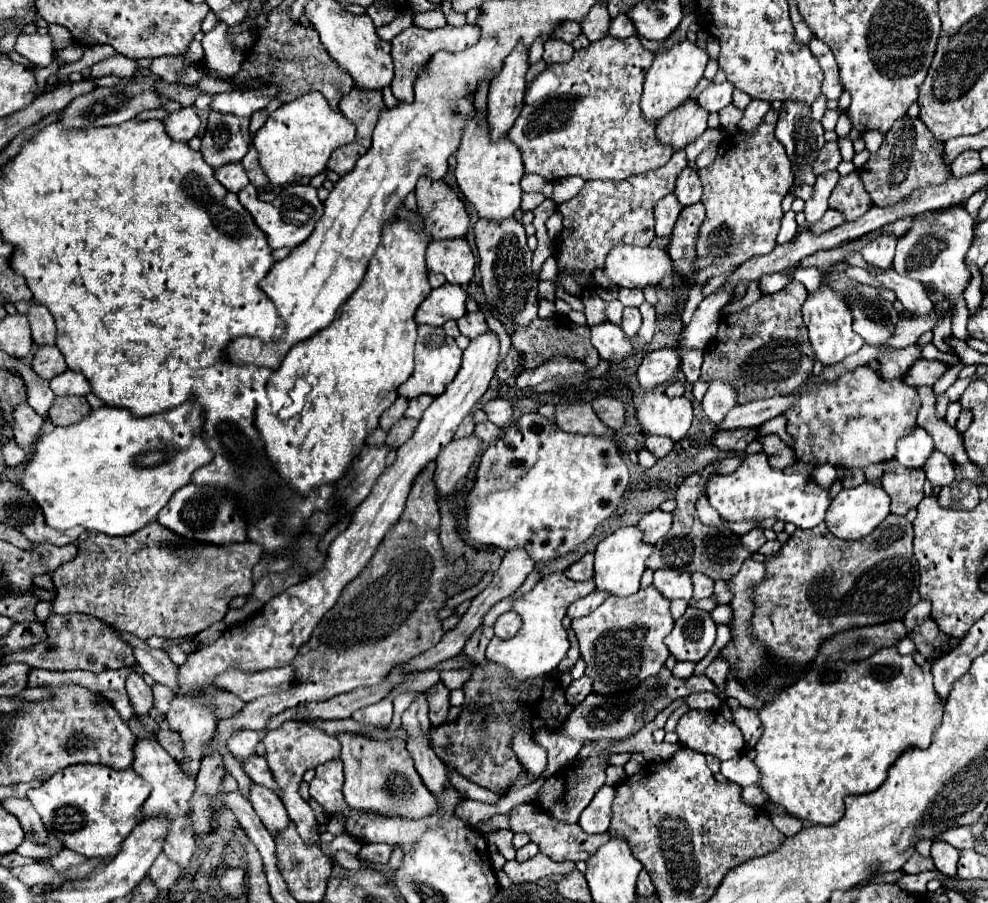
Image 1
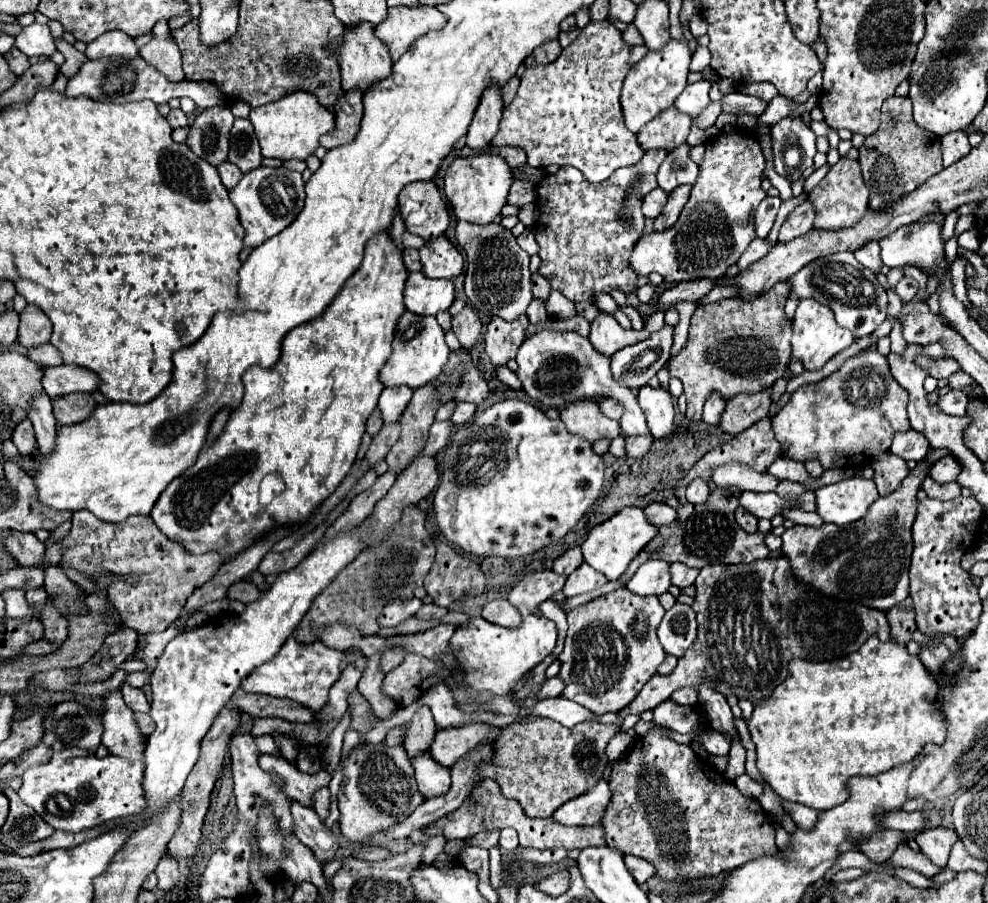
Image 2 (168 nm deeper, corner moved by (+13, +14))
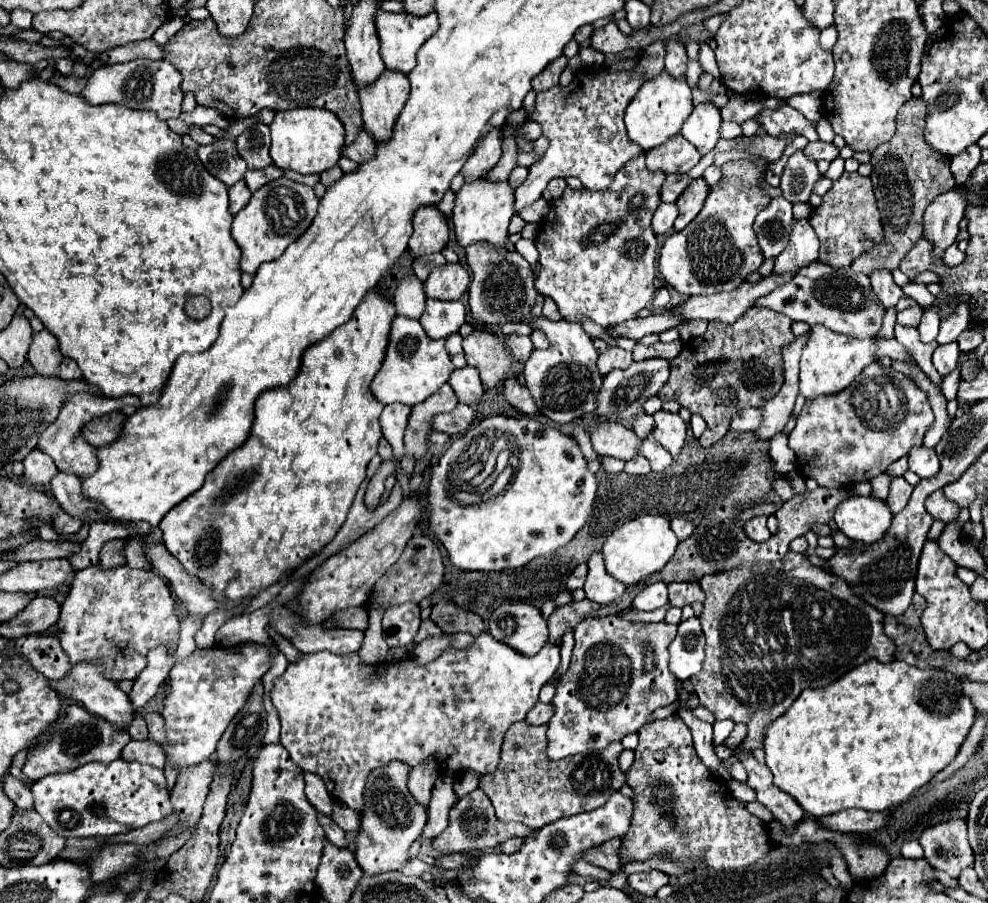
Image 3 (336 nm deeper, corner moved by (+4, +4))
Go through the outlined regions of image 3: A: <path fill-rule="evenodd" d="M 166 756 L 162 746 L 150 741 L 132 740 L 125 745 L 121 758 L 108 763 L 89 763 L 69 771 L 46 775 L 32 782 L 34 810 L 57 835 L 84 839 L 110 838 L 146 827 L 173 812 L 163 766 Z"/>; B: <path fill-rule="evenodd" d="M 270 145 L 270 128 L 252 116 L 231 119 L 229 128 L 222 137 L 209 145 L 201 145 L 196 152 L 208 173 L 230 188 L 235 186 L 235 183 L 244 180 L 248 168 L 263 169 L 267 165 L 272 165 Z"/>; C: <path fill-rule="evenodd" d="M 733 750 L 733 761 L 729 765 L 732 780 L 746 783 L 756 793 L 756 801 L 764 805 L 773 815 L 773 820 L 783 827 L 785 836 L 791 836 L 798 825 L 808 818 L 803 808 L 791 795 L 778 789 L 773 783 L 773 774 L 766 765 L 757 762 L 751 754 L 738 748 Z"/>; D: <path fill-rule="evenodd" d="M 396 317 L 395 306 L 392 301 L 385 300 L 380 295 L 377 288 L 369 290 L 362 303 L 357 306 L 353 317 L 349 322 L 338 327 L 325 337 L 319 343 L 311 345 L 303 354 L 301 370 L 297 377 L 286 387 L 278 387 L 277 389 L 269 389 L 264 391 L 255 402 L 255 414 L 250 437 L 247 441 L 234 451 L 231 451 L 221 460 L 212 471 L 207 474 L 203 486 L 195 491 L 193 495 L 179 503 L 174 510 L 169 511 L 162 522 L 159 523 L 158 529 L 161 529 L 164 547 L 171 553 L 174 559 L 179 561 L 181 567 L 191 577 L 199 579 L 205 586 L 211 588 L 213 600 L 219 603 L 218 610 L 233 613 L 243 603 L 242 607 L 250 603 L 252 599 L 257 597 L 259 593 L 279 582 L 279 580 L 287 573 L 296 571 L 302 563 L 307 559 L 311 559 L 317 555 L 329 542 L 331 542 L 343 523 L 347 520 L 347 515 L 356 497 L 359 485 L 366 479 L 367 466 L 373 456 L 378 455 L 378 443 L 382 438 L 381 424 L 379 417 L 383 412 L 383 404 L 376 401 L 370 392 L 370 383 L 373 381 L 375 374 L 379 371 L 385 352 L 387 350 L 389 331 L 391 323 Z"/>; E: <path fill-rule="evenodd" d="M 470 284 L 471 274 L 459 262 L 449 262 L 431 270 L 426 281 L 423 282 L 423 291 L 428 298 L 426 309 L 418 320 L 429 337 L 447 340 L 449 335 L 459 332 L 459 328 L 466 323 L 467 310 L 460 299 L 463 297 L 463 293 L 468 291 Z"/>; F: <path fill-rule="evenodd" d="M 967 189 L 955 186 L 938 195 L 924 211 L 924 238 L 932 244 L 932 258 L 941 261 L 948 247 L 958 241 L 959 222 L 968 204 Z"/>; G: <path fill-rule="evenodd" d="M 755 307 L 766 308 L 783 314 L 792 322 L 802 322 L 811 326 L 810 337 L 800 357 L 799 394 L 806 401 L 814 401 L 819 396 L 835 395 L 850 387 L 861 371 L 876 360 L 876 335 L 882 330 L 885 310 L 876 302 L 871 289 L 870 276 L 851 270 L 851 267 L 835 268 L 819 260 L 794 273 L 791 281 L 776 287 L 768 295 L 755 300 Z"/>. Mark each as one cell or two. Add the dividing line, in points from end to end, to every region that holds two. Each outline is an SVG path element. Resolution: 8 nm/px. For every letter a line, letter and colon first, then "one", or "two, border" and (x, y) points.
A: two, border (121, 758), (136, 760), (162, 768)
B: two, border (257, 122), (248, 126), (235, 139), (237, 153), (248, 167)
C: two, border (735, 760), (746, 771), (746, 784)
D: one
E: two, border (428, 298), (444, 301), (459, 300)
F: one
G: two, border (811, 326), (824, 325), (828, 329), (858, 339), (875, 338)

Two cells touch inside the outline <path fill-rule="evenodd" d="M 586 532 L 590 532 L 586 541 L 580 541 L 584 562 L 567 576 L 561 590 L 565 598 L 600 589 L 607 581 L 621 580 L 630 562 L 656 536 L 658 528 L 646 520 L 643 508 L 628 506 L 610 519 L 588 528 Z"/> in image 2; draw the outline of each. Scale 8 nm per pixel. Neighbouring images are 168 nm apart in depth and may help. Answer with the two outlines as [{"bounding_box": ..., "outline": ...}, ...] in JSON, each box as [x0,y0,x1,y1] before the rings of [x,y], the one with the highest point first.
[{"bounding_box":[580,506,658,581],"outline":[[[628,506],[623,507],[610,519],[588,528],[586,532],[590,532],[586,541],[580,541],[584,562],[602,573],[607,581],[617,581],[624,576],[628,565],[638,556],[638,552],[656,536],[658,528],[646,520],[643,508]]]},{"bounding_box":[561,562,607,598],"outline":[[[583,562],[578,569],[567,576],[561,591],[565,598],[576,597],[594,591],[594,589],[600,589],[605,583],[607,583],[607,580],[602,573]]]}]

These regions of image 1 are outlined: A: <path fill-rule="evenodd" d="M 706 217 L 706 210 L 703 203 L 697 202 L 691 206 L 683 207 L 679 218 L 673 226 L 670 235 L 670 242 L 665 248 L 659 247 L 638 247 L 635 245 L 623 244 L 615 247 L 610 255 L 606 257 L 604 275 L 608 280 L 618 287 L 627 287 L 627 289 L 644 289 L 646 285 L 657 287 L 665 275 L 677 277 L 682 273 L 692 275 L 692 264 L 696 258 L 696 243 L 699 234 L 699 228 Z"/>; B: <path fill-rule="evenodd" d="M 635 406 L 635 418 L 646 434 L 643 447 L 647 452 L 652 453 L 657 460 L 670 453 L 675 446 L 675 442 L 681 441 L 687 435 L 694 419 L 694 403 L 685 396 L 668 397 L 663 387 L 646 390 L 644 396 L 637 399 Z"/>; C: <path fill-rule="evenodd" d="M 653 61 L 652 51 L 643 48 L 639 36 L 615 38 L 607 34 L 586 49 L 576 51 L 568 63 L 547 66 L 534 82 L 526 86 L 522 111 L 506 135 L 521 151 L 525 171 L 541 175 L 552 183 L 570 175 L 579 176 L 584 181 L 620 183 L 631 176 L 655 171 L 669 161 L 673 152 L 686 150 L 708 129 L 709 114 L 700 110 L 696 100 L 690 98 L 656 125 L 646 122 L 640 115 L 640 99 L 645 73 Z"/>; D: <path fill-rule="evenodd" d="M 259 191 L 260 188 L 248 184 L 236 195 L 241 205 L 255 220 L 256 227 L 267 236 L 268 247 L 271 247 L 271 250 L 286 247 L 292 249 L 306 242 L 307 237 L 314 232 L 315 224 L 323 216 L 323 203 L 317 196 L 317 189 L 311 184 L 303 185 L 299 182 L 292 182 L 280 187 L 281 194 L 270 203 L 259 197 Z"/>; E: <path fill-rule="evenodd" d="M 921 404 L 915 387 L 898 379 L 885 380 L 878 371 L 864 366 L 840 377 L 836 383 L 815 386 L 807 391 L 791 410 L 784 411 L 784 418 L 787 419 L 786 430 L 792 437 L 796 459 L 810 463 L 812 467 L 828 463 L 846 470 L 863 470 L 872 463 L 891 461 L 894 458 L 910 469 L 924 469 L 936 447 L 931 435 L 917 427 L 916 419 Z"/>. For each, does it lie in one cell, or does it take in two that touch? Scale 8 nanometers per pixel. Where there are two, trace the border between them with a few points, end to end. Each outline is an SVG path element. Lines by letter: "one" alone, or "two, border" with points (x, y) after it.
A: two, border (665, 247), (674, 269), (679, 274)
B: two, border (646, 436), (648, 434), (661, 435), (670, 438), (674, 442)
C: two, border (655, 125), (655, 137), (673, 151)
D: one
E: two, border (917, 427), (897, 443), (895, 446), (895, 457)

